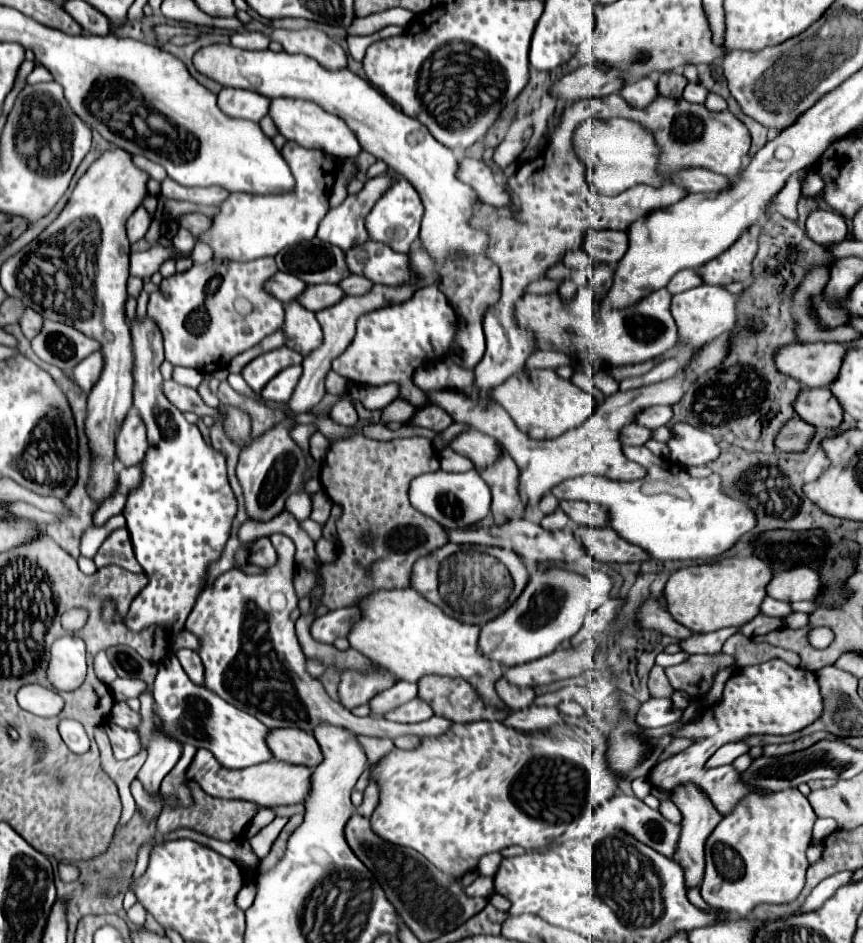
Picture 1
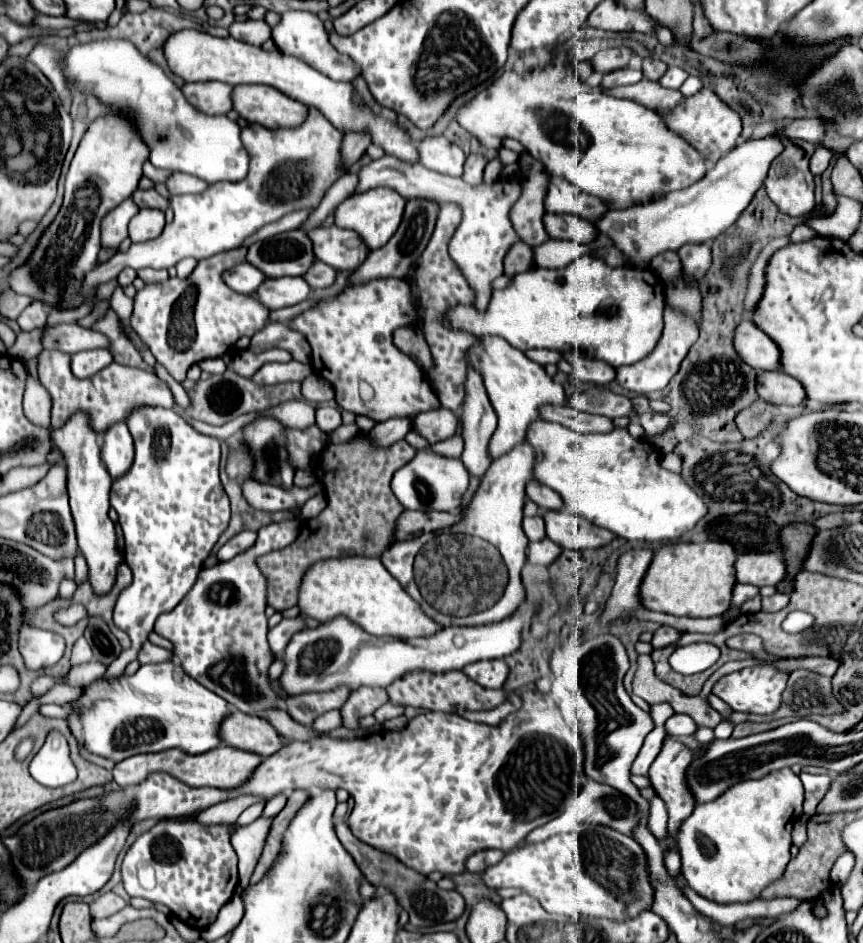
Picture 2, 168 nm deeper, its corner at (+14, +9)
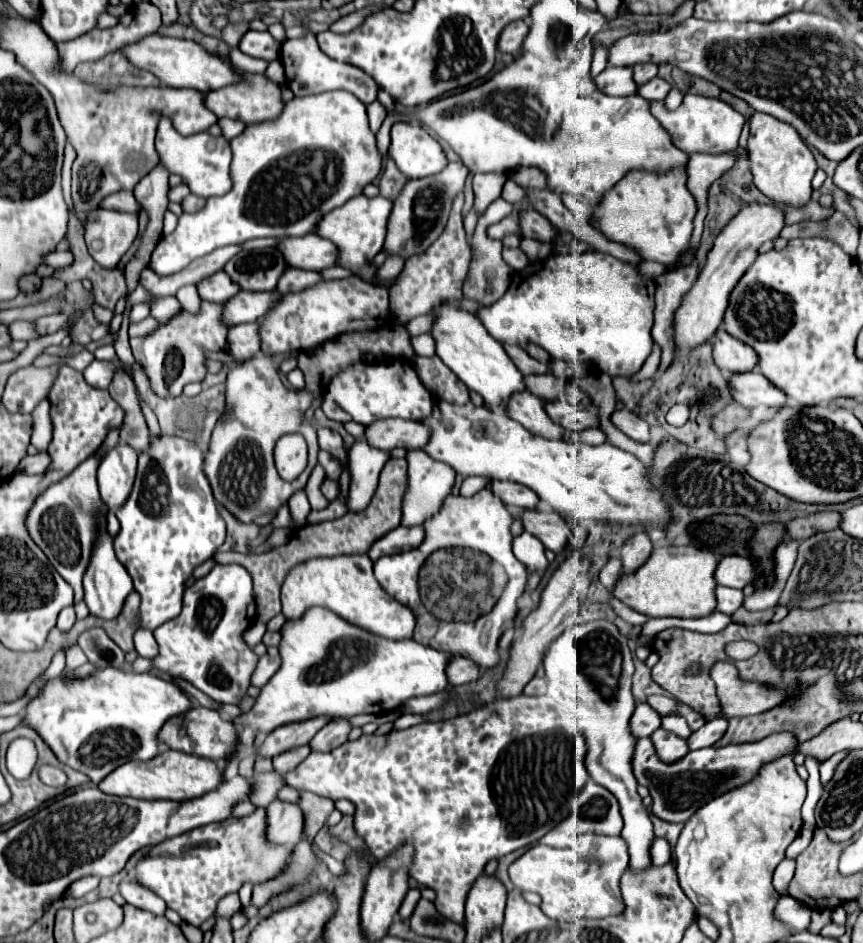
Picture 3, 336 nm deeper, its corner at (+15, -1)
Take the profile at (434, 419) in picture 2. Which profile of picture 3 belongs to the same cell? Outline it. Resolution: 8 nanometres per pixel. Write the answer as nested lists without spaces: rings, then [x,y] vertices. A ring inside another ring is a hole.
[[[384,418],[372,422],[364,436],[370,446],[378,450],[392,450],[392,448],[404,448],[414,450],[422,448],[428,438],[430,430],[422,426],[422,422],[404,422],[402,418]]]

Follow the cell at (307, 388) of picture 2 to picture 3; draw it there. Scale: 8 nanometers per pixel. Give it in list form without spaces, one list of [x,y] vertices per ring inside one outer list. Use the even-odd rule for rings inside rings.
[[[260,354],[230,368],[226,380],[226,412],[212,432],[210,448],[204,458],[204,474],[210,482],[214,500],[244,524],[254,524],[258,516],[278,512],[278,508],[284,506],[294,492],[306,486],[308,476],[316,466],[316,454],[320,450],[316,428],[310,420],[306,420],[304,412],[321,392],[290,390],[282,384],[278,376],[278,364],[288,356],[292,354],[276,358]],[[288,432],[298,432],[308,442],[308,466],[292,482],[286,482],[278,476],[272,458],[276,440]]]

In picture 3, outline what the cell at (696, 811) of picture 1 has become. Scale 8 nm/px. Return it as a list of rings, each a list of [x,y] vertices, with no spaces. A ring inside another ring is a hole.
[[[658,728],[650,734],[650,740],[654,742],[654,748],[656,748],[656,754],[660,756],[662,762],[674,762],[676,758],[682,758],[686,752],[688,752],[688,744],[686,740],[682,740],[680,736],[664,730],[664,728]]]

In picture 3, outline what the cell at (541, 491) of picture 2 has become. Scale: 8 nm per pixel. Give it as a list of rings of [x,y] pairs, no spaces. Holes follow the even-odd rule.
[[[490,480],[488,488],[492,494],[496,494],[506,506],[516,506],[516,508],[534,508],[538,504],[538,498],[532,490],[528,490],[522,484],[516,482],[502,482],[502,480]]]

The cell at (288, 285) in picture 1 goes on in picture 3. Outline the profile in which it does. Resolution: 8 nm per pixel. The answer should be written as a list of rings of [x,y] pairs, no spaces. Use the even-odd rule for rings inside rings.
[[[220,270],[220,272],[204,278],[202,282],[198,282],[196,290],[198,290],[202,300],[216,302],[216,304],[224,304],[228,298],[232,298],[238,292],[236,284],[228,278],[228,274],[224,274],[224,270]]]

